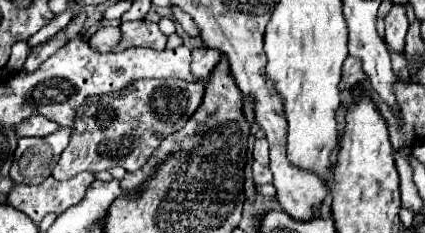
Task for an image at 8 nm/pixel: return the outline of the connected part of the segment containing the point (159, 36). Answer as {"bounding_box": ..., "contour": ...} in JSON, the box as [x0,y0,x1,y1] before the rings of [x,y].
{"bounding_box":[113,21,167,51],"contour":[[[129,21],[121,25],[121,41],[113,47],[115,51],[123,51],[129,47],[149,47],[155,51],[163,51],[167,37],[159,31],[157,23],[149,21]]]}

